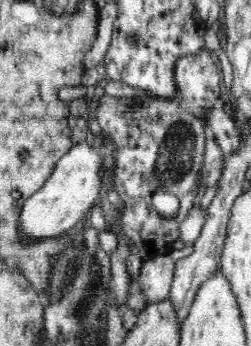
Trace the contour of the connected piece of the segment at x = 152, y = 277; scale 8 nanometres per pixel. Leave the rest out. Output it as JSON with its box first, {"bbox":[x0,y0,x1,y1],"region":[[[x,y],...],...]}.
{"bbox":[136,245,193,304],"region":[[[186,245],[180,250],[173,249],[167,254],[144,261],[136,280],[141,285],[142,293],[148,296],[146,299],[149,303],[153,304],[168,298],[175,270],[175,261],[189,256],[191,252],[193,252],[193,248]]]}

